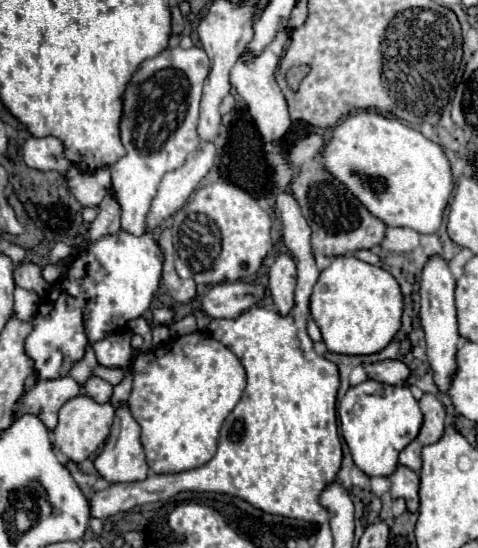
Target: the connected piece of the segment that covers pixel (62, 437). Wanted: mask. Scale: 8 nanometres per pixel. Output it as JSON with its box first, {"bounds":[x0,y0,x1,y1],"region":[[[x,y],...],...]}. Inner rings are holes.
{"bounds":[54,396,114,462],"region":[[[76,396],[60,408],[58,426],[54,428],[54,446],[72,462],[84,462],[106,438],[114,420],[112,404],[98,404],[88,396]]]}

